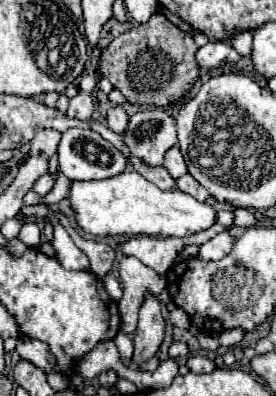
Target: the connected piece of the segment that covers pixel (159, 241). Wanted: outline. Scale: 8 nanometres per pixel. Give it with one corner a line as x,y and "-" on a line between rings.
215,224
211,226
209,230
205,232
199,232
199,234
193,234
193,236
187,236
187,238
153,238
153,236
131,236
127,240
121,240
117,242
115,246
123,252
123,254
129,254
129,256
135,256
139,258
145,266
153,268
155,272
159,274
165,274
167,272
167,262
173,264
175,258
177,258
177,252
181,248
185,248
187,244
205,244
209,238
213,238
215,234
219,234
221,230
227,230
227,226
221,226
221,224

